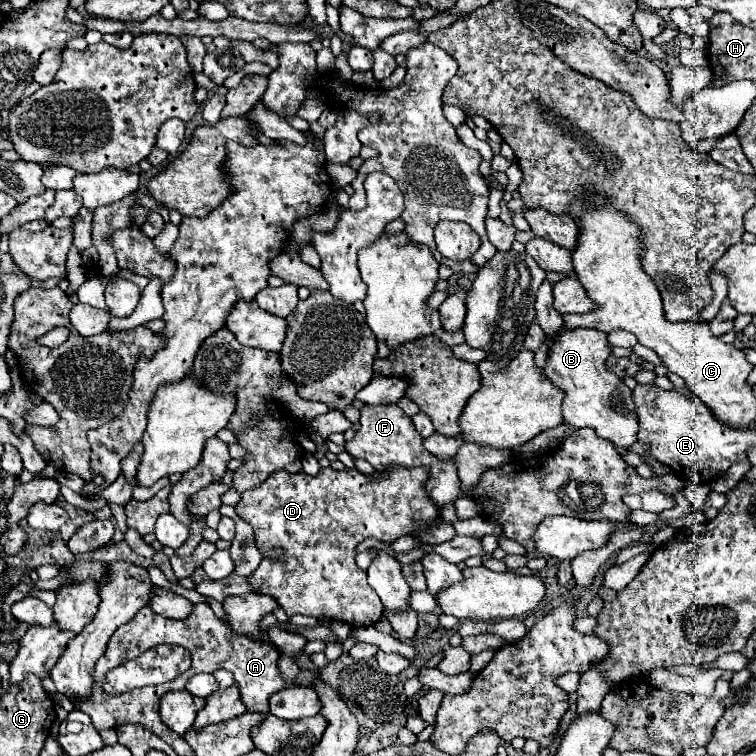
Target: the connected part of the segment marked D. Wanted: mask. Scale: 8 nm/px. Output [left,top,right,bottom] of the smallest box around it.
[234,468,440,628]

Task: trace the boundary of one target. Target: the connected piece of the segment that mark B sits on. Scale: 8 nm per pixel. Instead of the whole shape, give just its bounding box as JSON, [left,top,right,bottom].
[544,328,638,448]

